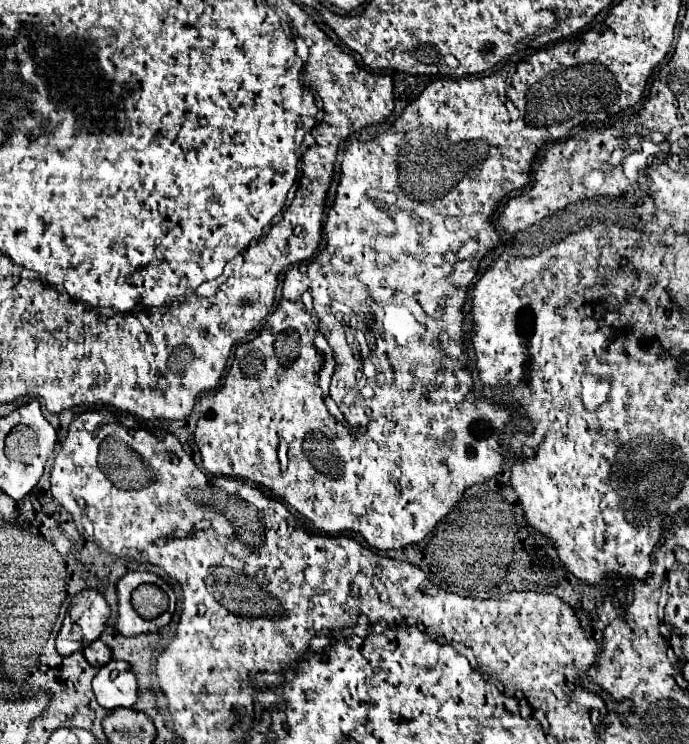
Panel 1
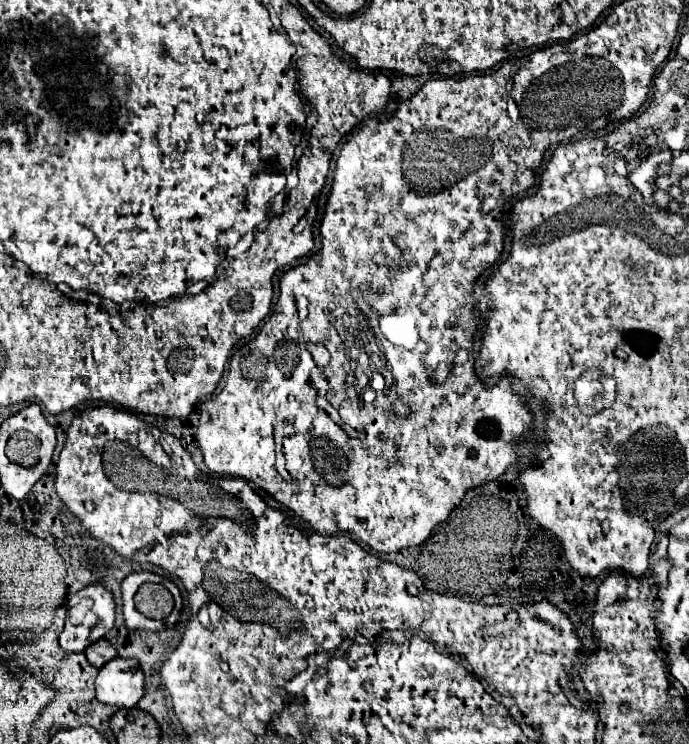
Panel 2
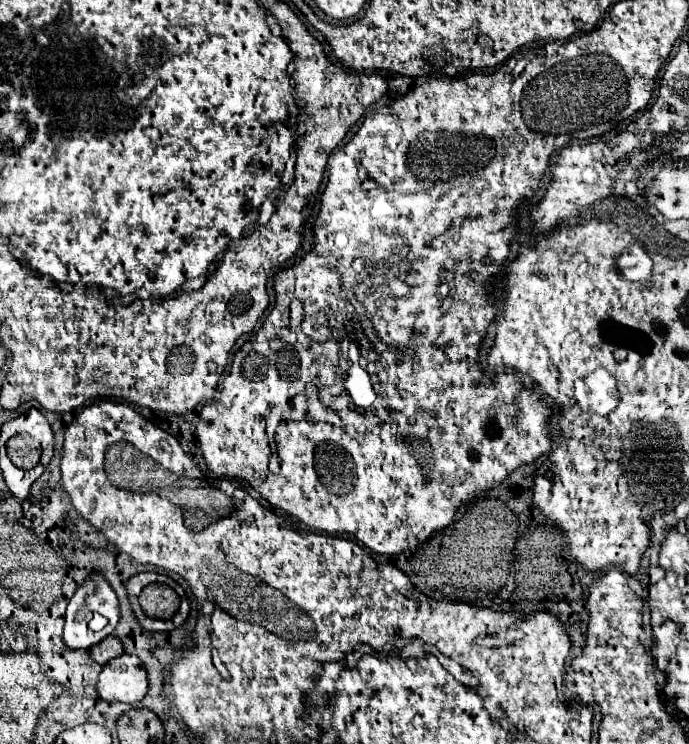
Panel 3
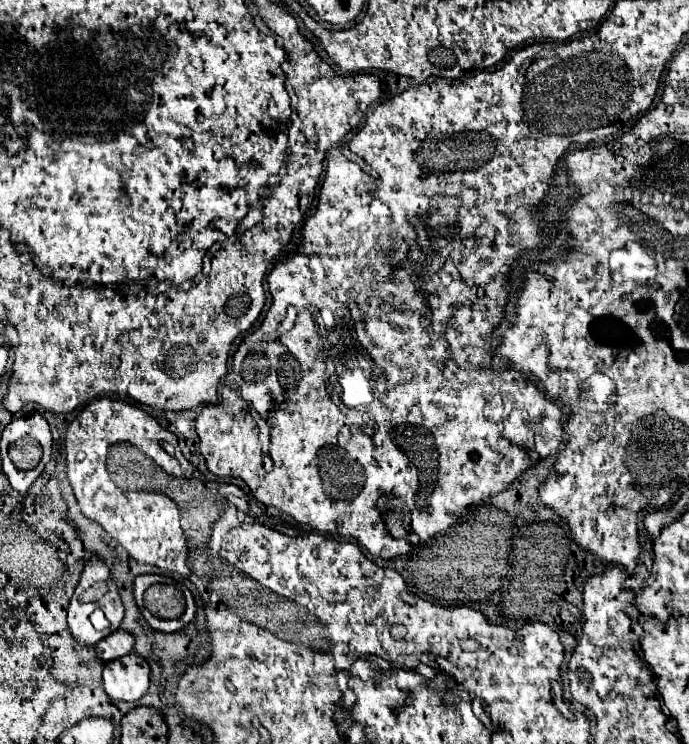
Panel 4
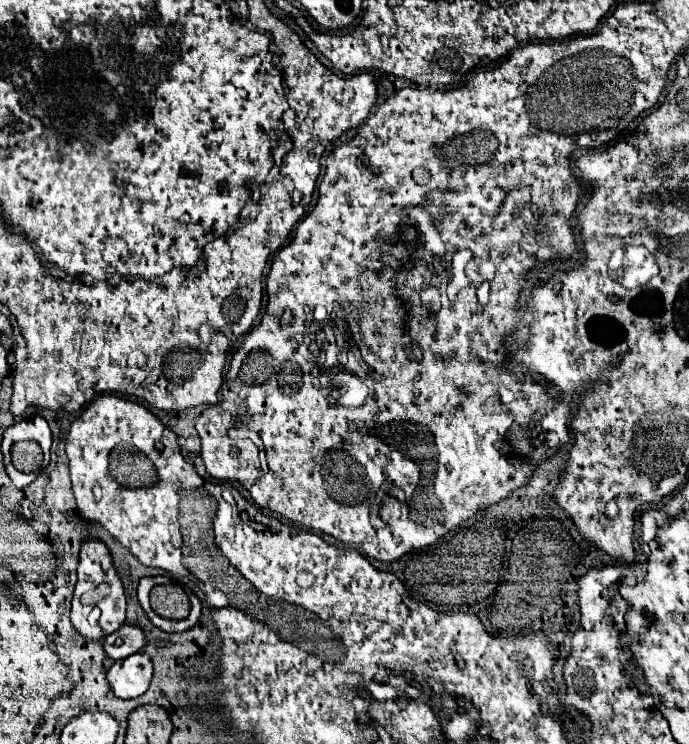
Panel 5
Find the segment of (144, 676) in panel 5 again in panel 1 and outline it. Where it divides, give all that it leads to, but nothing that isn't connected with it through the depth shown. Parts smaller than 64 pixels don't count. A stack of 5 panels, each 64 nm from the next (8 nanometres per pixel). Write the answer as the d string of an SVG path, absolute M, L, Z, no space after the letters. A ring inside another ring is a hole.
M110 660L106 666L98 670L98 674L92 680L92 688L96 700L106 710L132 708L132 704L138 698L136 676L132 674L126 662L118 660Z

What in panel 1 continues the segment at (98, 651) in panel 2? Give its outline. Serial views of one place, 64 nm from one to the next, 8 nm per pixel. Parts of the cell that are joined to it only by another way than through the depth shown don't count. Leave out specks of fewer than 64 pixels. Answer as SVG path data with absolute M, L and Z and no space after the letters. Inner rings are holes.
M96 640L94 644L88 644L88 648L84 648L84 656L86 656L86 660L88 660L90 666L102 668L104 664L110 662L112 652L110 652L110 648L108 648L104 642Z

